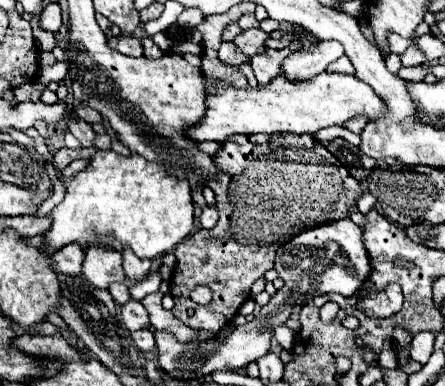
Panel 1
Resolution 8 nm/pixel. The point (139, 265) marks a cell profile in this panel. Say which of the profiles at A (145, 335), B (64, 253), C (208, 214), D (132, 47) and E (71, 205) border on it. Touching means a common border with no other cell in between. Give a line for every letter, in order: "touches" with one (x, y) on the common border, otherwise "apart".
A: apart
B: apart
C: apart
D: apart
E: touches (137, 255)

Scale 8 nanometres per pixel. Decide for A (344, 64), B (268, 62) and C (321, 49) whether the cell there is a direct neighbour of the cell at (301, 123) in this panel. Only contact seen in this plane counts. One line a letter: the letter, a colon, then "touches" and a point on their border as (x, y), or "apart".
A: touches (339, 72)
B: touches (271, 79)
C: touches (302, 79)

